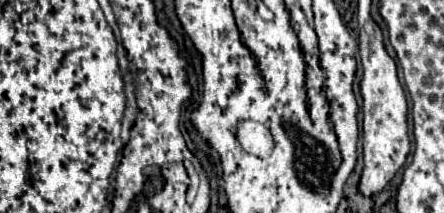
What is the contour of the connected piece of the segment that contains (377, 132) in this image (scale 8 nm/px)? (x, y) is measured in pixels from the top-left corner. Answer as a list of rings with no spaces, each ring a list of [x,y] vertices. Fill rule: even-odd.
[[[359,36],[359,54],[363,64],[361,96],[363,96],[363,160],[365,168],[359,182],[359,192],[371,196],[383,190],[397,170],[405,164],[411,142],[407,128],[407,100],[397,78],[395,60],[387,54],[383,36]]]

